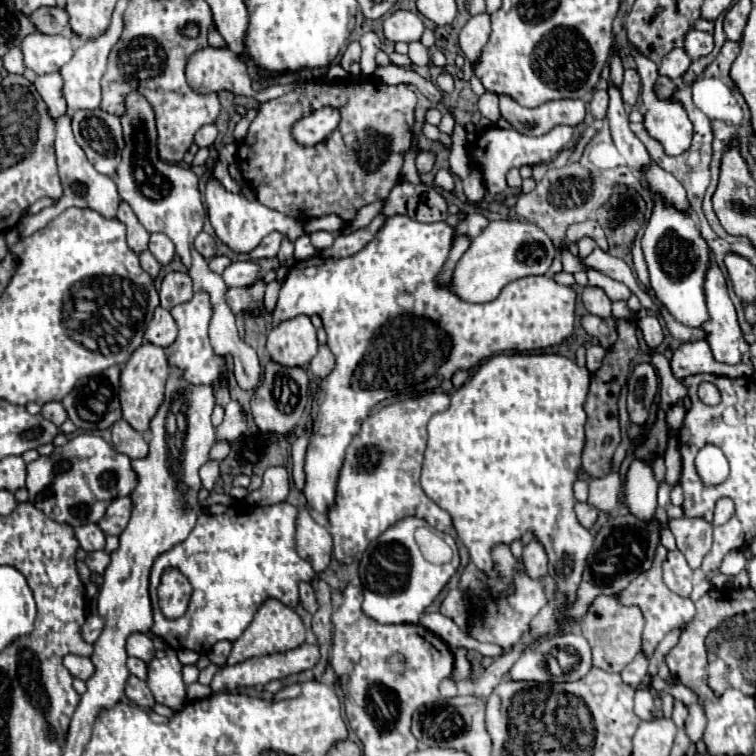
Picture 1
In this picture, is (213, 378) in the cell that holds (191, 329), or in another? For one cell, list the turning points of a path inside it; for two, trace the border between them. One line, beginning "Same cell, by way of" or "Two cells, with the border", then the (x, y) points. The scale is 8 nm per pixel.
Same cell, by way of (182, 341), (189, 362)

